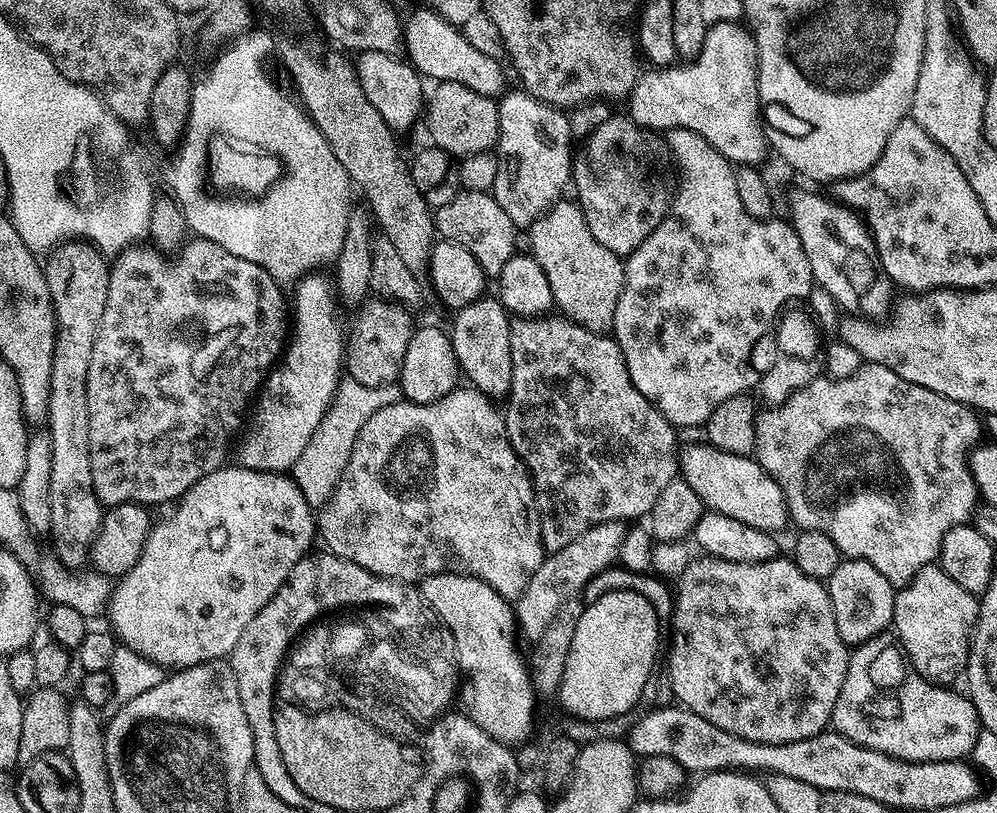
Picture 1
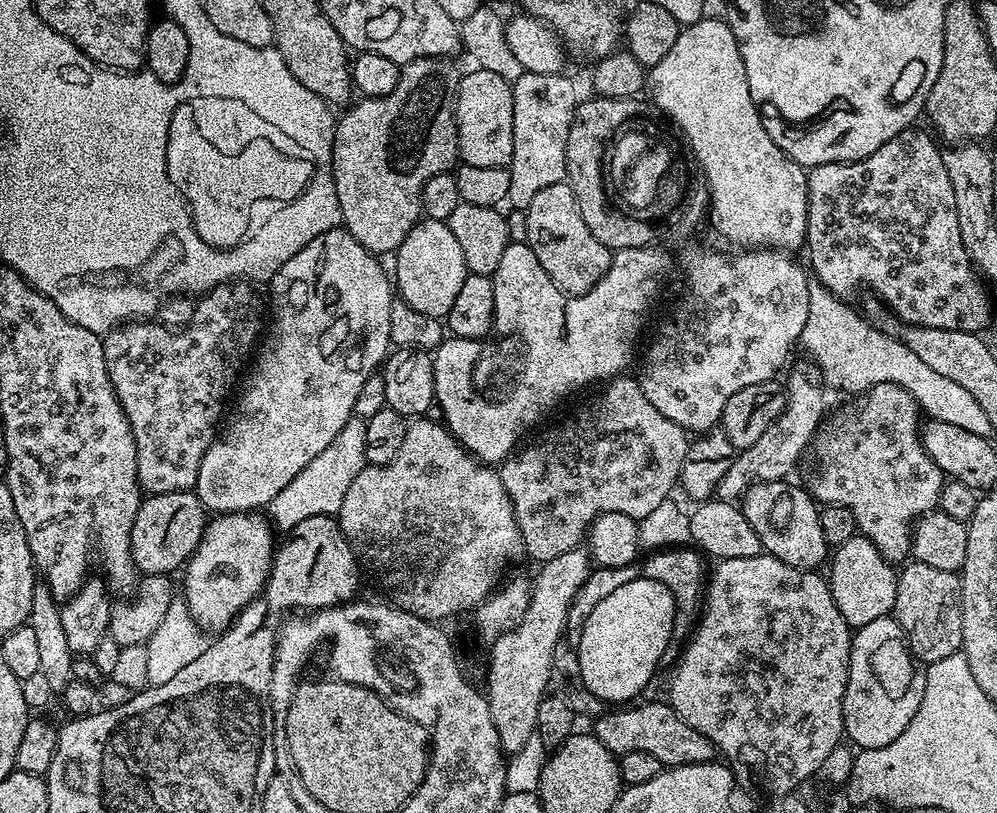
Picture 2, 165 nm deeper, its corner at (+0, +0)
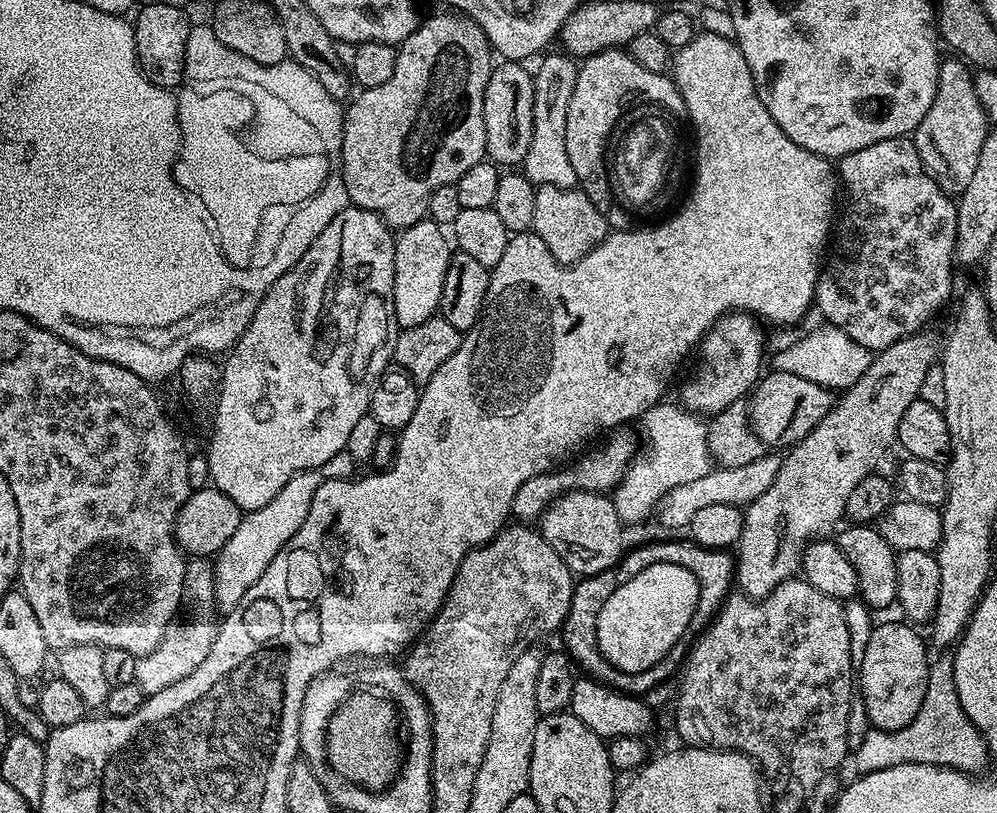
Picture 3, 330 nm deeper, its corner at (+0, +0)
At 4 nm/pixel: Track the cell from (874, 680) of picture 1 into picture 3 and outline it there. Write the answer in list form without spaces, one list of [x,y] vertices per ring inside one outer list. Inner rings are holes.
[[[877,623],[870,634],[870,642],[858,666],[858,698],[866,706],[868,723],[887,732],[902,730],[914,722],[914,714],[926,698],[926,682],[930,667],[926,640],[915,632],[913,625]],[[912,627],[912,628],[911,628]],[[924,644],[925,648],[924,649]],[[928,651],[928,652],[927,652]]]

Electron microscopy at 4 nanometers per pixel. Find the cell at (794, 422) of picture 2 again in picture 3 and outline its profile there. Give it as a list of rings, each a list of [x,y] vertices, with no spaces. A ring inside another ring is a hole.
[[[765,454],[759,456],[750,466],[745,468],[721,468],[713,467],[711,472],[702,474],[702,478],[694,478],[694,482],[684,483],[682,486],[674,486],[661,498],[654,513],[655,519],[660,519],[660,524],[664,528],[687,529],[688,523],[698,514],[698,510],[706,509],[710,506],[722,506],[723,504],[734,504],[737,506],[747,506],[754,502],[774,482],[774,478],[780,469],[781,457]]]

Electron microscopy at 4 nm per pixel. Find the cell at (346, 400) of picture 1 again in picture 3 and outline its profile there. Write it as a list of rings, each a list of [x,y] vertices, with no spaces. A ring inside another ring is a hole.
[[[348,451],[339,452],[330,462],[326,462],[320,469],[310,472],[299,472],[266,506],[258,510],[241,515],[238,530],[234,530],[230,542],[222,546],[219,552],[215,553],[215,603],[220,603],[224,610],[231,610],[243,600],[246,590],[266,574],[270,562],[274,562],[274,554],[298,534],[298,526],[306,522],[306,514],[310,514],[310,502],[314,502],[314,490],[324,479],[339,480],[353,475],[352,468],[354,462],[350,458]]]

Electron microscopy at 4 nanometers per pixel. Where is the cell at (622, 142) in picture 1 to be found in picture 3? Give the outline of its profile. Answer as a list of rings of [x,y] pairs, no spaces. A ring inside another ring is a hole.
[[[624,48],[602,50],[577,67],[574,94],[570,94],[570,106],[566,106],[566,154],[570,154],[570,166],[574,166],[580,191],[588,195],[600,212],[607,213],[608,203],[611,205],[614,200],[606,187],[608,141],[626,109],[636,102],[631,100],[639,96],[676,95],[676,81],[671,75],[650,71]]]

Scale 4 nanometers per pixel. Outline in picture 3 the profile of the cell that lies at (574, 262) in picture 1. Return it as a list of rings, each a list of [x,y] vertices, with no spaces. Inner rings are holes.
[[[539,186],[534,198],[534,222],[531,231],[535,232],[542,242],[546,242],[546,250],[558,264],[573,265],[583,256],[590,254],[594,246],[598,246],[610,234],[609,217],[590,202],[585,192],[579,187],[559,188],[558,186]]]

